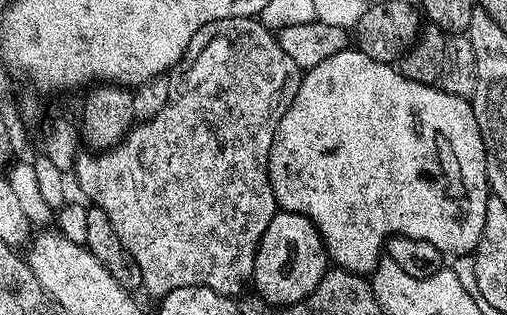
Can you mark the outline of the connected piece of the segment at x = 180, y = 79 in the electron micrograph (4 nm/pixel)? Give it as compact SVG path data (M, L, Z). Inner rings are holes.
M233 17L209 21L188 43L188 51L178 60L169 74L170 90L168 103L164 103L164 111L150 121L135 124L134 128L123 137L120 144L105 151L79 152L72 170L73 176L78 176L78 185L91 206L103 209L112 219L112 227L116 227L116 235L120 235L120 243L132 251L132 259L140 263L142 289L150 292L155 299L161 299L176 291L176 287L192 287L203 285L212 291L222 293L226 297L241 294L245 285L251 284L254 276L254 260L260 239L264 231L268 231L268 223L272 223L274 214L279 212L278 204L272 191L272 183L268 175L268 155L272 151L272 139L276 135L276 127L280 127L280 119L284 119L284 111L292 103L296 91L302 82L303 70L292 63L291 57L284 52L275 34L254 17Z

